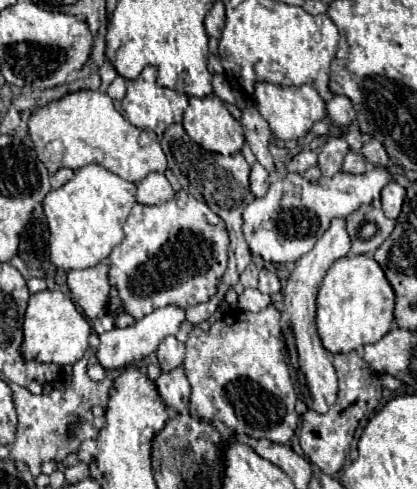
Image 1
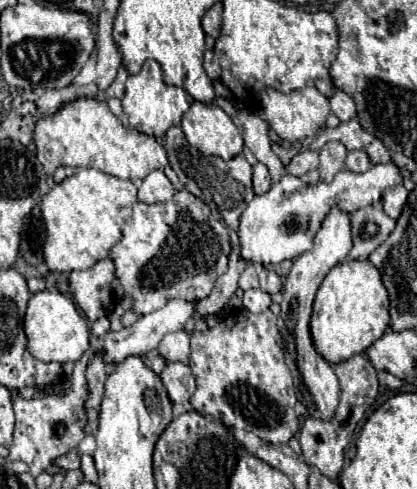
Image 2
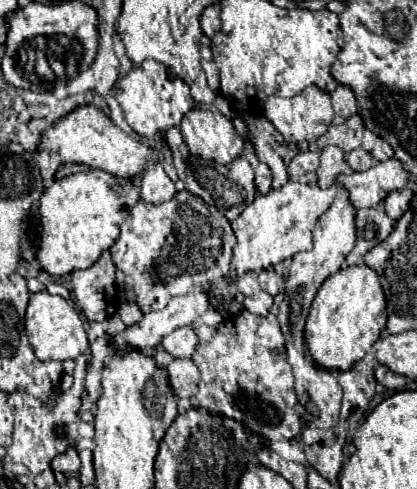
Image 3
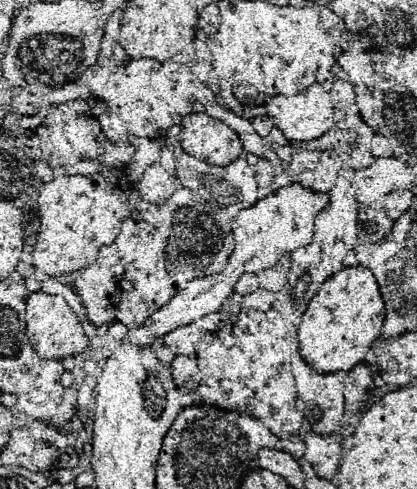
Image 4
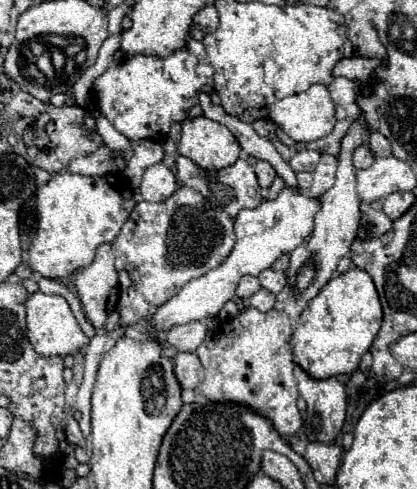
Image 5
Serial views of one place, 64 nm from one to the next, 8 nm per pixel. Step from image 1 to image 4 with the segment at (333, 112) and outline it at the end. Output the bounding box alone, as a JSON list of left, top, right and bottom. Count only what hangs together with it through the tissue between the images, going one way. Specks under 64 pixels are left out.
[328,80,359,114]

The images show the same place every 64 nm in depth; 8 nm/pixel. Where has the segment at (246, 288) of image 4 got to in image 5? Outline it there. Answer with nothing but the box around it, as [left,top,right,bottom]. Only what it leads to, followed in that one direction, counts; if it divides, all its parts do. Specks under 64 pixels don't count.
[236,276,260,300]

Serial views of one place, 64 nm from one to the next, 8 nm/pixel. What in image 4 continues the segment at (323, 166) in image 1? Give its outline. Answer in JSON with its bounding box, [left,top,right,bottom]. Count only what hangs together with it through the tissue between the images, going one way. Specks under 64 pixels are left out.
[312,152,342,194]

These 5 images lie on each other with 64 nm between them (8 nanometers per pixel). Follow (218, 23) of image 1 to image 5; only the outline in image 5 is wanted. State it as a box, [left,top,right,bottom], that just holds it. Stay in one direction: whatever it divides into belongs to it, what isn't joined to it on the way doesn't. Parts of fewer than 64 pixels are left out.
[194,4,218,32]

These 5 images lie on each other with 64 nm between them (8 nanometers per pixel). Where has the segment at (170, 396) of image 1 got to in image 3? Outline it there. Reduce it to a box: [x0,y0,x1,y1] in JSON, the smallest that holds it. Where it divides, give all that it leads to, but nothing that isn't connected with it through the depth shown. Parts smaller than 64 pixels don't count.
[164,358,200,398]

